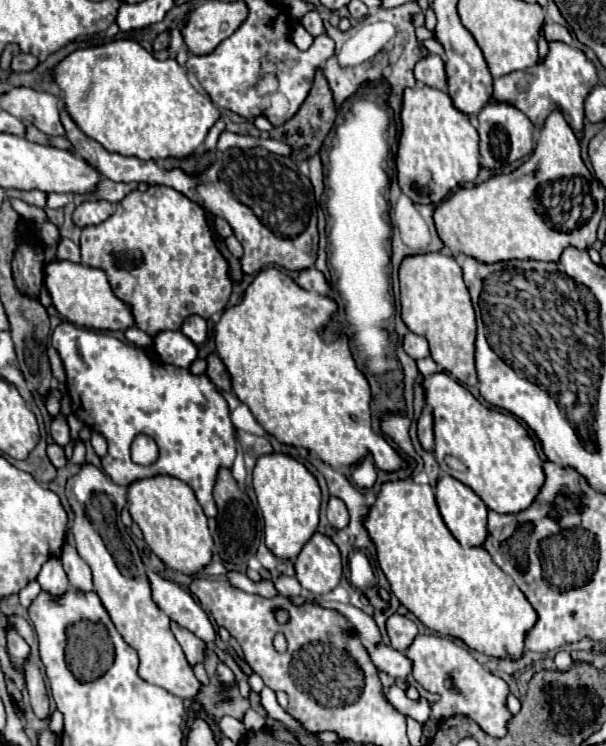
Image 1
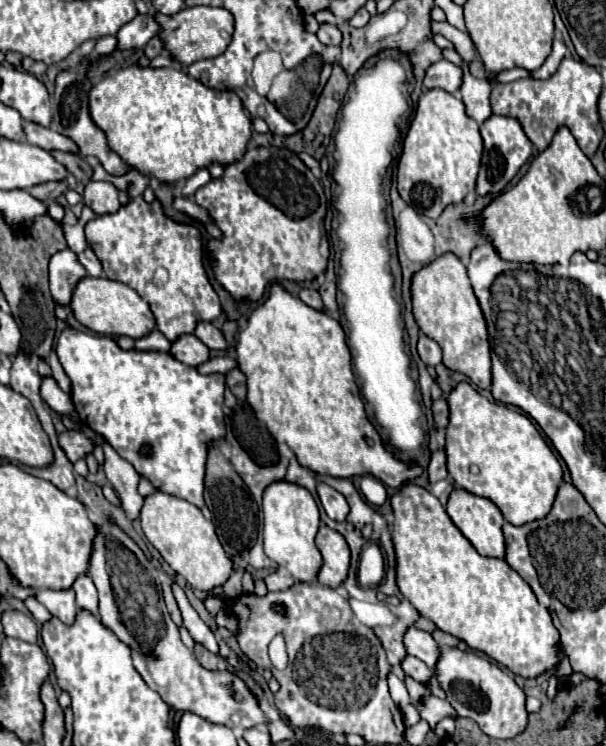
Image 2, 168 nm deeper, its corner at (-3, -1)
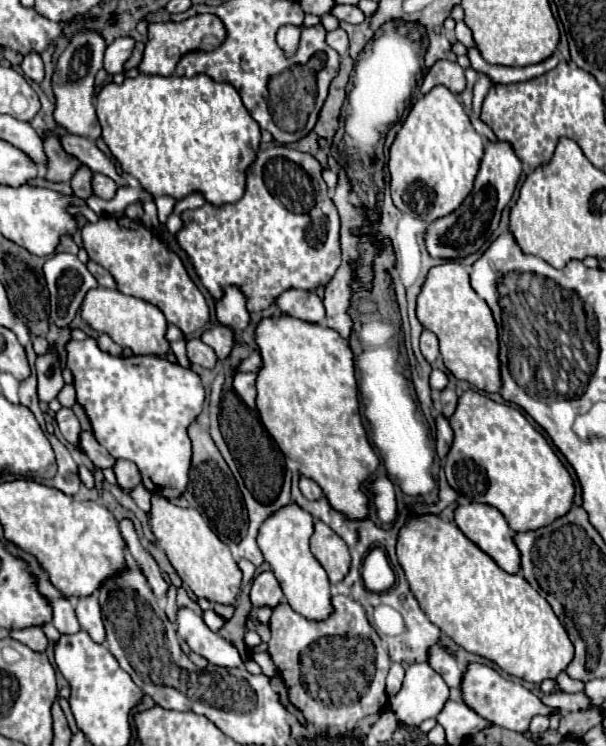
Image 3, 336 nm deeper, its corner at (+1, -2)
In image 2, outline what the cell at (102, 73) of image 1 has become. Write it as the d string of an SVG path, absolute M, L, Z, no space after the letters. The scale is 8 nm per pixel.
M120 68L108 74L90 90L90 114L98 128L108 136L108 146L132 168L144 176L156 176L160 182L178 182L190 178L196 170L210 164L228 166L238 162L252 136L252 120L246 116L242 100L232 90L214 90L190 78L176 68Z

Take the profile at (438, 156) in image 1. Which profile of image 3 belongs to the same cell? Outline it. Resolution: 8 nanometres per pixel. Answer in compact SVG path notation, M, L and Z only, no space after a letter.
M436 85L412 105L390 147L388 169L394 205L426 223L456 211L472 191L482 155L484 139L472 127L462 103L444 85Z

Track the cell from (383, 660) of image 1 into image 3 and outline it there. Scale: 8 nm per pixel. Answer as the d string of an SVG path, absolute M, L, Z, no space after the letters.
M414 663L406 669L404 685L398 695L390 697L388 709L392 709L402 725L418 727L424 719L436 717L448 699L448 685L428 665Z

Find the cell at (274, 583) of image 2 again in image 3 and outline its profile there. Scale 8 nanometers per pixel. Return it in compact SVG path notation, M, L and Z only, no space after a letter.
M272 571L260 573L252 583L252 591L250 591L252 605L254 607L262 607L262 605L276 607L276 603L280 603L280 599L284 599L284 593L282 593L282 587L280 587L278 579L274 577L274 573Z

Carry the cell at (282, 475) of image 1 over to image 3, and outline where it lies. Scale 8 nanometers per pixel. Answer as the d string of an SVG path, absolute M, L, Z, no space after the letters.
M288 503L276 513L266 517L258 533L258 547L264 553L264 559L270 563L280 587L290 603L290 607L304 615L306 619L326 619L330 605L330 583L324 567L310 551L310 535L314 531L312 515L302 509L298 503Z

